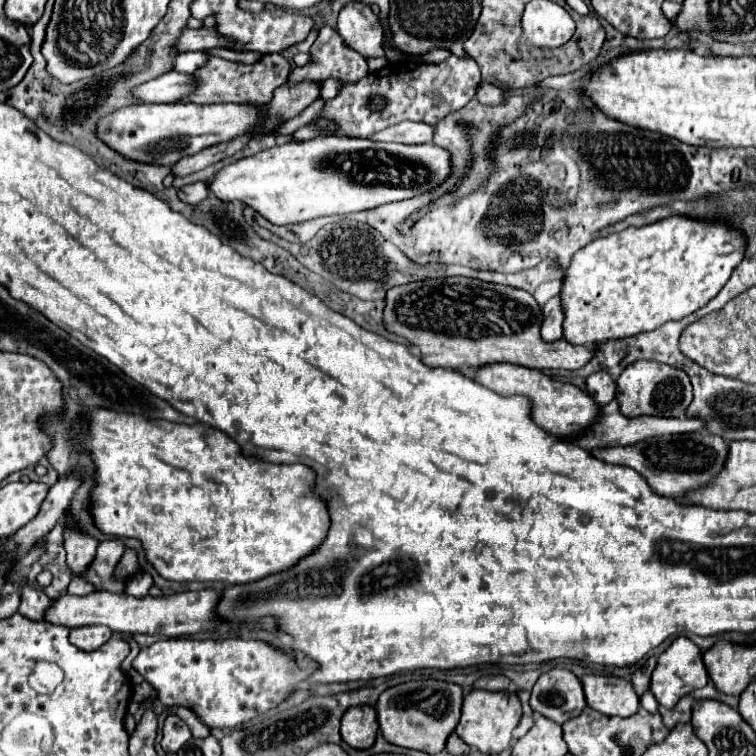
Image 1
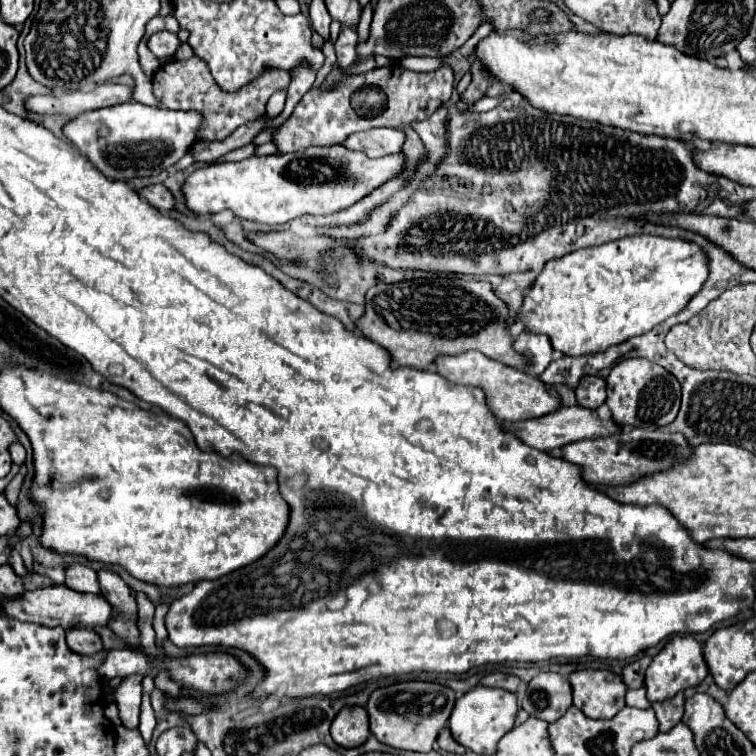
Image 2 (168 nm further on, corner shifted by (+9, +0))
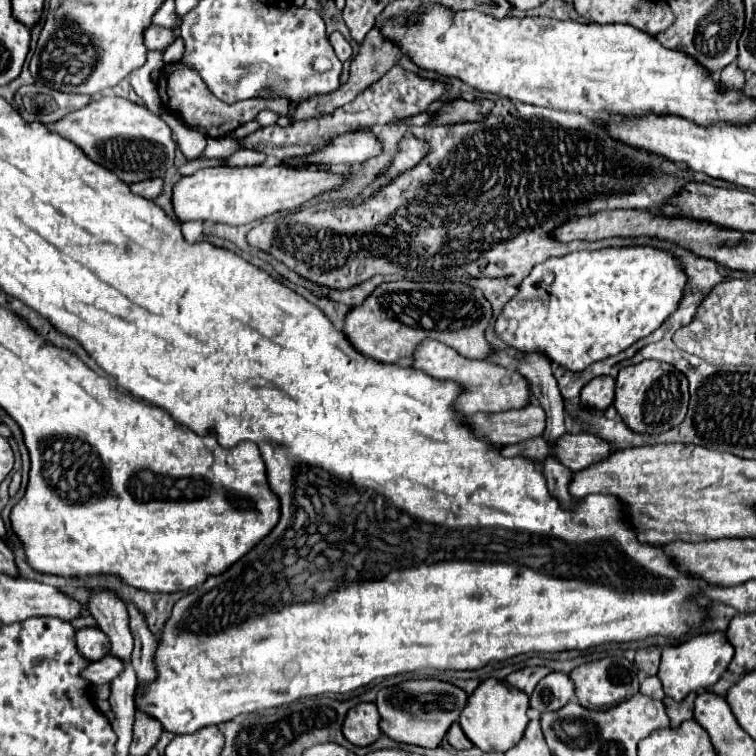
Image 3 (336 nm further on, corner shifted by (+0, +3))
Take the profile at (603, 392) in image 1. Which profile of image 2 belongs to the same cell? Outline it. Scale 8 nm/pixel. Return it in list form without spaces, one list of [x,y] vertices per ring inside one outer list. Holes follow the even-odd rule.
[[[582,377],[580,385],[576,387],[576,399],[582,407],[598,409],[606,401],[606,381],[602,377]]]

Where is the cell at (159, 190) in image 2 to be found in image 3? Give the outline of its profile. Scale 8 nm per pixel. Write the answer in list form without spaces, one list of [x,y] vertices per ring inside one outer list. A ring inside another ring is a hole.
[[[143,180],[143,182],[135,182],[131,184],[131,192],[137,194],[137,196],[143,196],[147,200],[153,200],[161,194],[161,186],[163,186],[163,180]]]

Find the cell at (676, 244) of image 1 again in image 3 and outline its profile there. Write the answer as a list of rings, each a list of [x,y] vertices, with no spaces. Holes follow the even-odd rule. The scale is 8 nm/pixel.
[[[651,246],[571,252],[561,258],[549,258],[547,262],[535,266],[521,282],[519,292],[503,306],[493,330],[507,346],[515,348],[517,352],[539,352],[565,370],[583,372],[593,362],[623,352],[659,328],[663,320],[679,306],[679,296],[683,296],[685,282],[687,278],[683,276],[679,262],[669,252]]]

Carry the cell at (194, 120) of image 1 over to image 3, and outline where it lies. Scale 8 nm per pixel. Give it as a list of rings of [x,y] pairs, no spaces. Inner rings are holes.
[[[119,96],[91,98],[87,106],[57,120],[49,130],[77,144],[87,158],[115,172],[127,184],[163,178],[173,166],[175,140],[171,136],[171,128],[145,106],[137,106]]]

